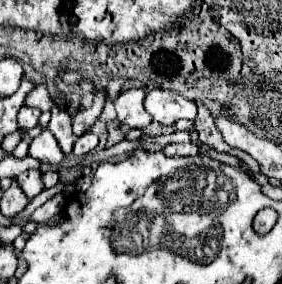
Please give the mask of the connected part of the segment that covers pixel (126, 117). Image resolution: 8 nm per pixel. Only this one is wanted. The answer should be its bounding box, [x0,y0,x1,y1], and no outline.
[114,88,152,128]

